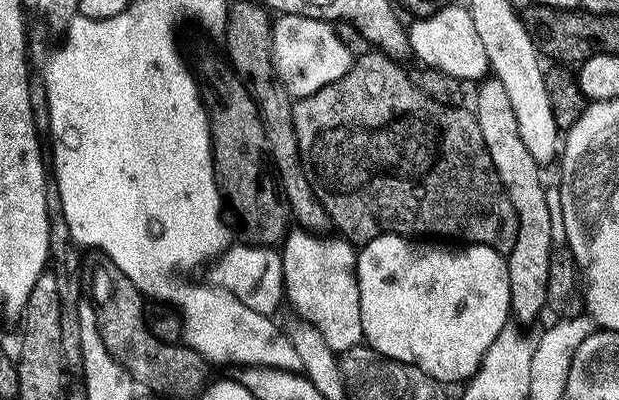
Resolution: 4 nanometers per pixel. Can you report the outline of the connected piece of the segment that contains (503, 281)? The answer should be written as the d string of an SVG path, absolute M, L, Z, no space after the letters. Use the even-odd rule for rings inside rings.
M382 237L373 243L362 246L361 252L358 254L358 259L363 336L366 344L374 347L381 355L385 355L389 359L400 361L406 365L415 365L422 373L427 373L435 381L447 383L452 373L453 376L460 377L463 383L467 383L479 372L480 367L483 366L483 360L487 358L487 349L484 348L482 341L483 321L503 321L499 323L507 323L510 322L513 317L511 311L511 280L509 279L507 257L497 252L497 250L490 249L484 245L455 247L459 249L442 249L439 245L442 244L420 243L418 240L405 237Z

